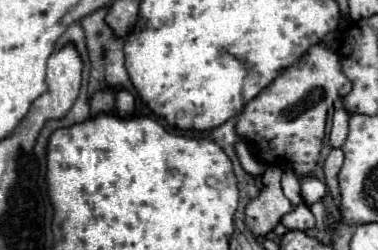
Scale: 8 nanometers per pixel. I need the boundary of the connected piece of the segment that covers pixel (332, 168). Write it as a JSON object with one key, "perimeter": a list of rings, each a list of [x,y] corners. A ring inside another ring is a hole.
{"perimeter":[[[332,148],[326,162],[324,162],[324,174],[326,174],[326,186],[330,190],[330,194],[334,196],[334,204],[340,206],[340,192],[338,192],[338,172],[342,168],[342,148]]]}

